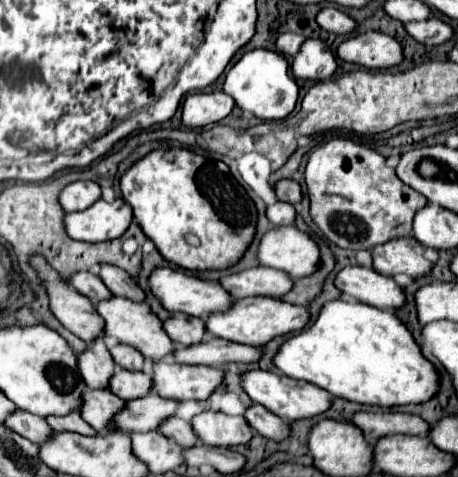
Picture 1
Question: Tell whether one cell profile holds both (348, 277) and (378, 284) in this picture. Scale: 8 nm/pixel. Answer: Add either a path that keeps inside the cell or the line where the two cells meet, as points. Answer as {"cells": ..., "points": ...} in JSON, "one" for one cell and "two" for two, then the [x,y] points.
{"cells":"one","points":[[362,284]]}

